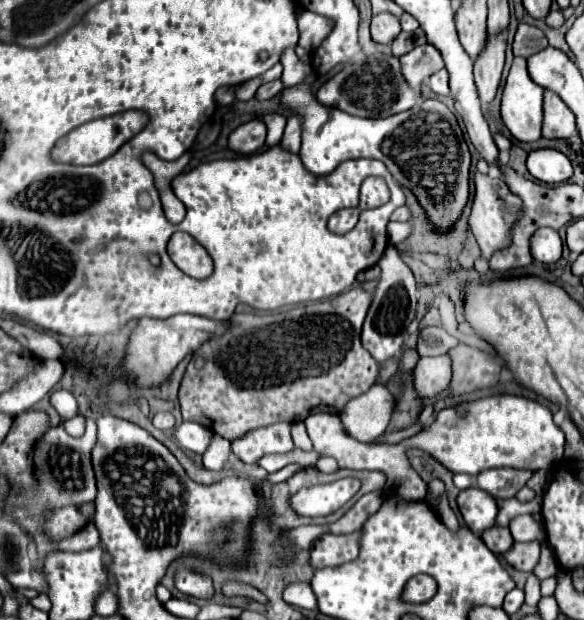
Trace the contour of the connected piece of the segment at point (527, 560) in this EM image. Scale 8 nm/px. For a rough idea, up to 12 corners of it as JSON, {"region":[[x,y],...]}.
{"region":[[515,542],[505,560],[521,572],[539,562],[537,542]]}

